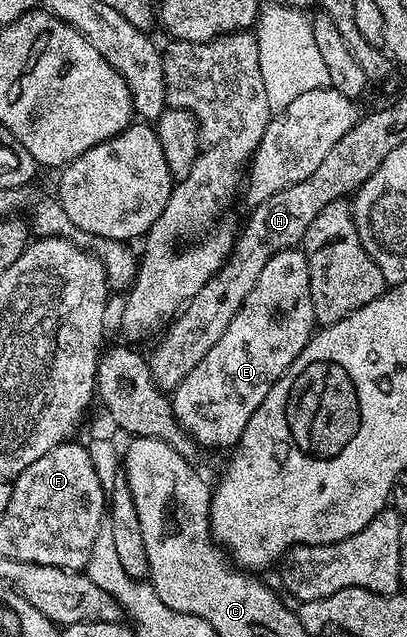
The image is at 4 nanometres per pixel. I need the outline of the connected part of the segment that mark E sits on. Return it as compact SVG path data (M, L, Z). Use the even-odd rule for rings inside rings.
M295 247L272 255L240 311L224 335L216 339L216 347L172 391L174 414L183 431L201 448L233 450L248 427L248 419L264 403L274 382L304 351L315 329L305 252Z

